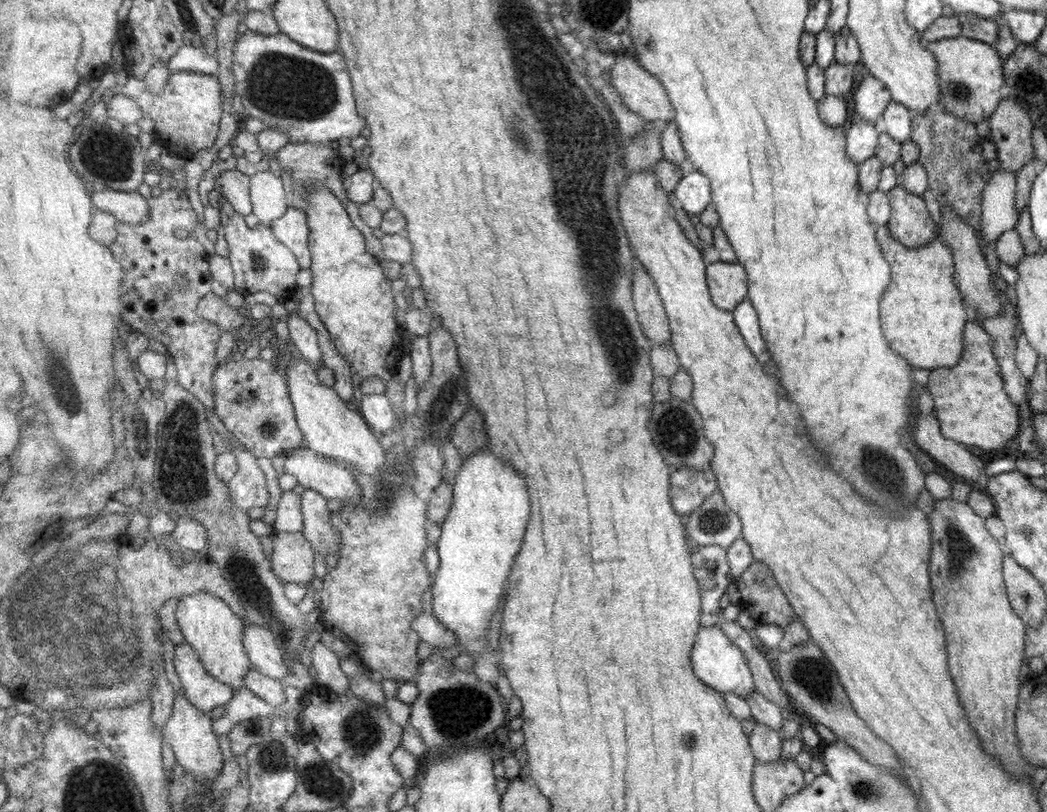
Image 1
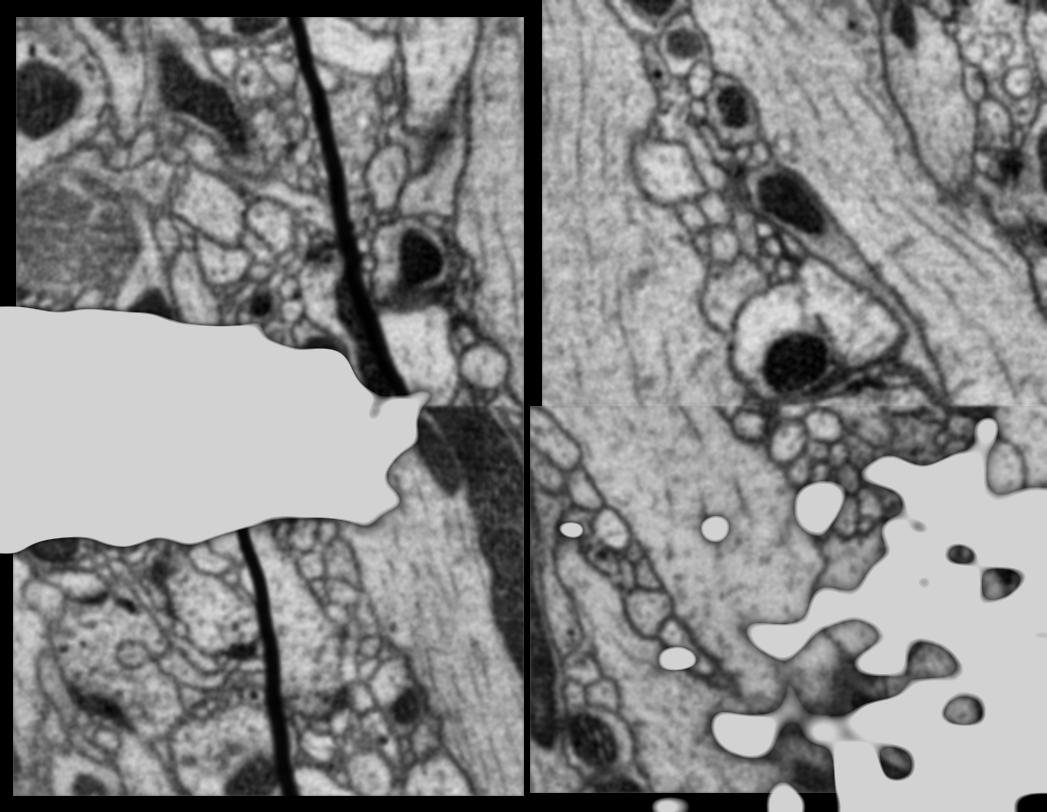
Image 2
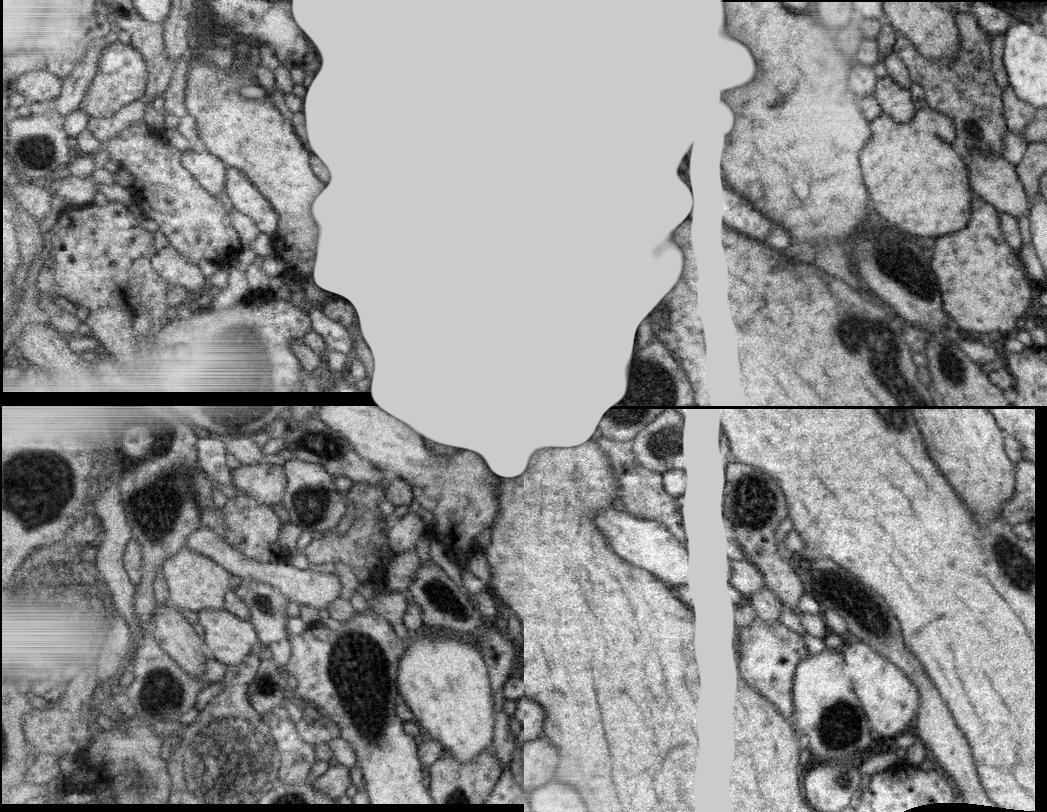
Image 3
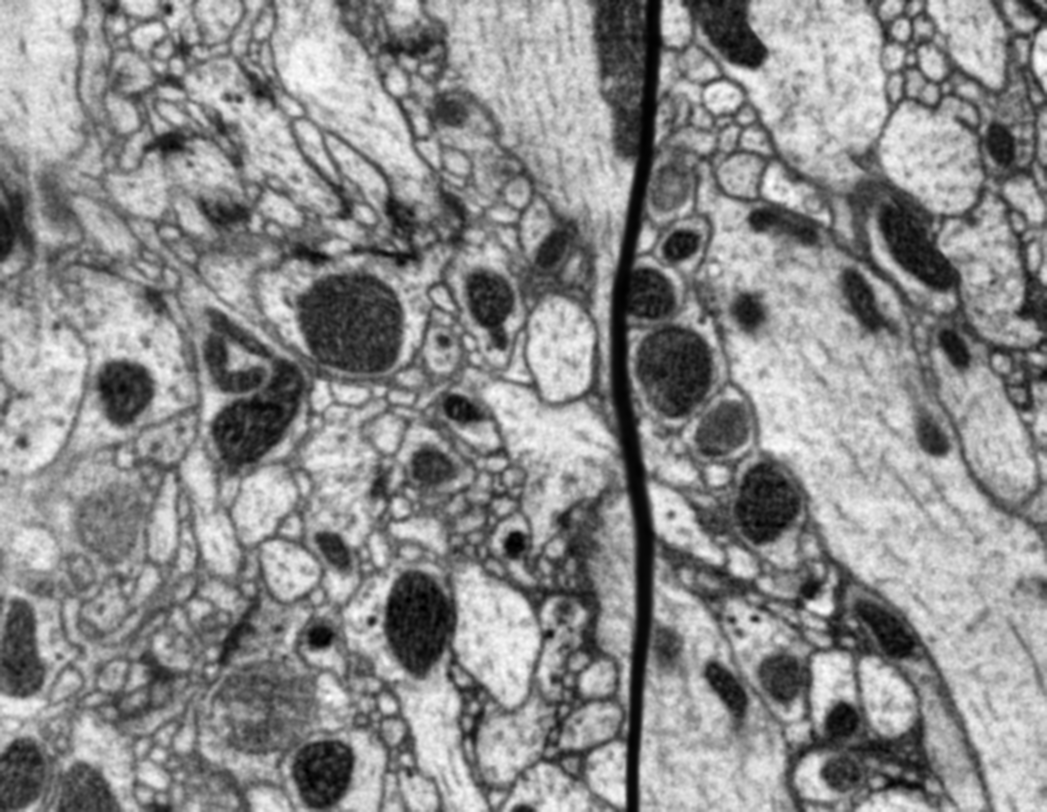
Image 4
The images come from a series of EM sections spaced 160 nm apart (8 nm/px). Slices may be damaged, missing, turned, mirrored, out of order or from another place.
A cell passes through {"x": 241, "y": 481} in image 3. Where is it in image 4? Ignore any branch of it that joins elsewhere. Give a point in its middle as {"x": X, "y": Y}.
{"x": 387, "y": 430}

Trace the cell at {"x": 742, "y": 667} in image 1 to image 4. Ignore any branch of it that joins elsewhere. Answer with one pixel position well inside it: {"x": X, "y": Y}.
{"x": 570, "y": 454}

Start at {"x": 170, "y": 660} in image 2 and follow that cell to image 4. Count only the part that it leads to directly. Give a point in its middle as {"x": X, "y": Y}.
{"x": 282, "y": 210}

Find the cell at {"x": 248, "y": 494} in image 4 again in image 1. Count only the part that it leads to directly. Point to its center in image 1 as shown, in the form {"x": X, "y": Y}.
{"x": 219, "y": 636}

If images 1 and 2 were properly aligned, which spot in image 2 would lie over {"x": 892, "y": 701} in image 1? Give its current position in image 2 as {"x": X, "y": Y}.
{"x": 858, "y": 201}

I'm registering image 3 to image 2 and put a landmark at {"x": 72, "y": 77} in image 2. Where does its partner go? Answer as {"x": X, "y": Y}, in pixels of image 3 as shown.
{"x": 57, "y": 464}

